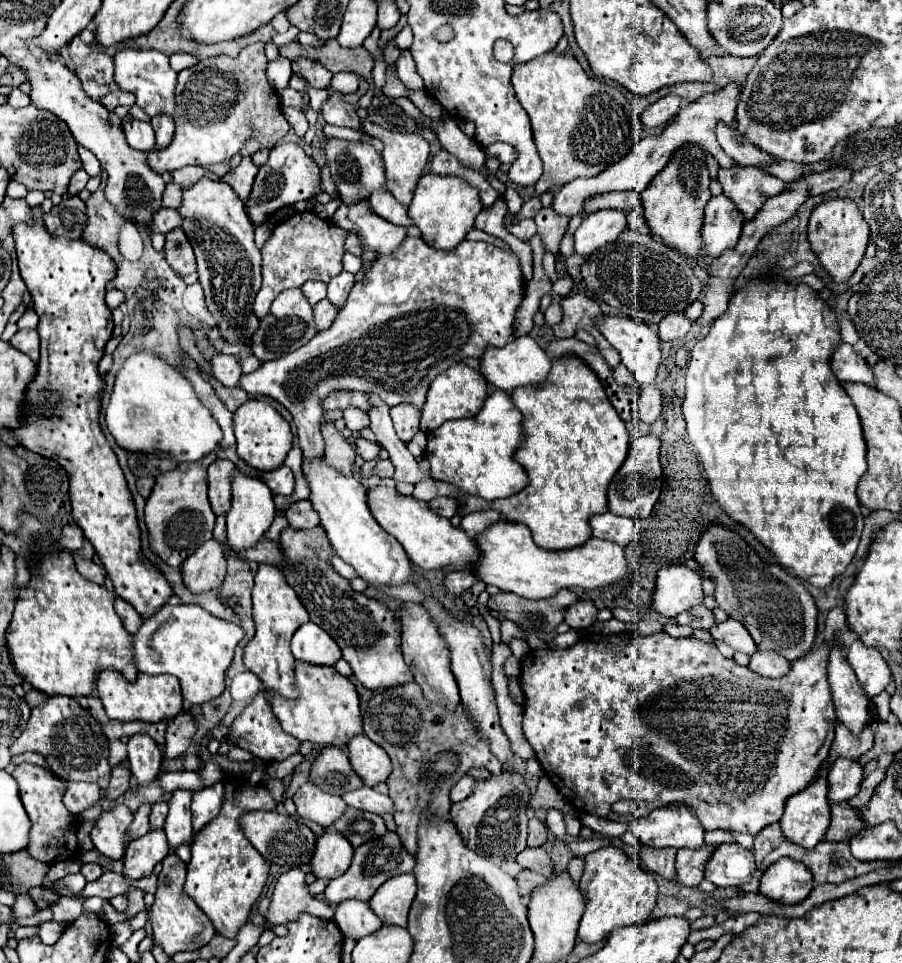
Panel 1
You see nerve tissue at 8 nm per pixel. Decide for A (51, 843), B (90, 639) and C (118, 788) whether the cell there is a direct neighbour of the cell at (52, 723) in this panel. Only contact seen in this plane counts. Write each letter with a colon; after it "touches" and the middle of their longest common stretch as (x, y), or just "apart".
A: touches (56, 775)
B: touches (64, 695)
C: touches (108, 779)

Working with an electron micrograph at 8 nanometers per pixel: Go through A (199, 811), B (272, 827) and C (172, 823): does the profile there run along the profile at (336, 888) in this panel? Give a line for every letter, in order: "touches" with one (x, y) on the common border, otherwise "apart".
A: apart
B: apart
C: apart

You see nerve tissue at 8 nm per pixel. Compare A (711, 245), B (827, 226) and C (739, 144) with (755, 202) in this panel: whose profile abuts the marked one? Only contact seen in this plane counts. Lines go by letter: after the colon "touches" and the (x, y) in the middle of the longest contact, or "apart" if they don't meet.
A: touches (735, 205)
B: apart
C: touches (749, 165)

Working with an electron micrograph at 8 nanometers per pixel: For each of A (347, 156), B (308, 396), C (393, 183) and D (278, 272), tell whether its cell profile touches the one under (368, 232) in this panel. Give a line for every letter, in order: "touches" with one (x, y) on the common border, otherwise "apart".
A: touches (354, 204)
B: touches (394, 251)
C: apart
D: touches (339, 226)

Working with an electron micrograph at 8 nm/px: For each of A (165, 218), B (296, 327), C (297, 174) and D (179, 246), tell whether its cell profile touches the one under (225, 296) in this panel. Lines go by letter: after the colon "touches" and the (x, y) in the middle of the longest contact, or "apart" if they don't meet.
A: touches (181, 218)
B: touches (254, 333)
C: touches (248, 215)
D: touches (191, 245)

